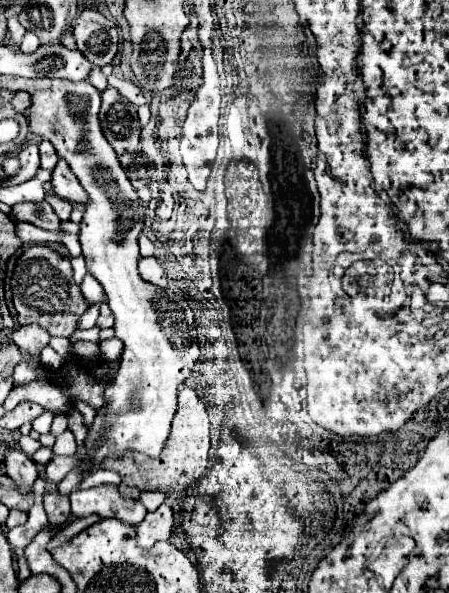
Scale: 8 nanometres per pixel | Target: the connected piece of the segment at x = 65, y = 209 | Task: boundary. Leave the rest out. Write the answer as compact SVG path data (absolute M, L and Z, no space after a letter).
M47 194L47 196L45 196L45 200L53 206L55 214L57 214L61 220L69 220L69 214L71 214L71 204L69 204L67 200L63 200L63 198L55 196L55 194Z

